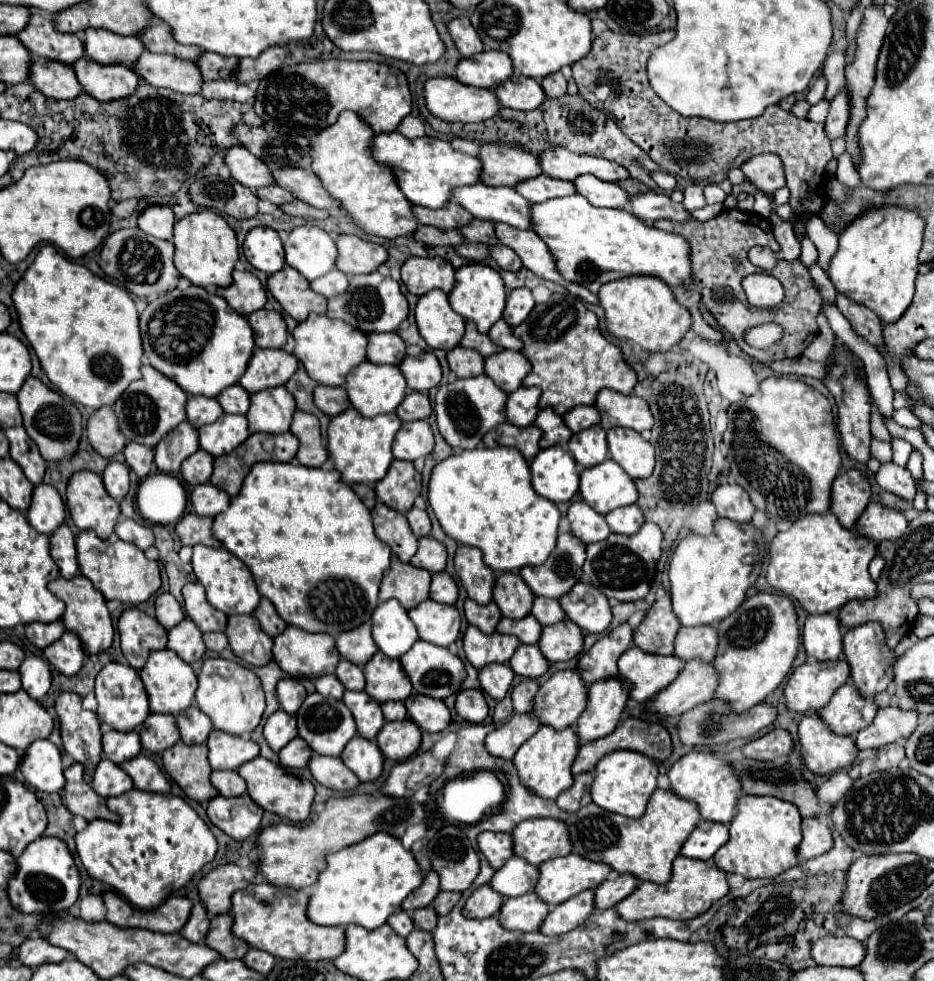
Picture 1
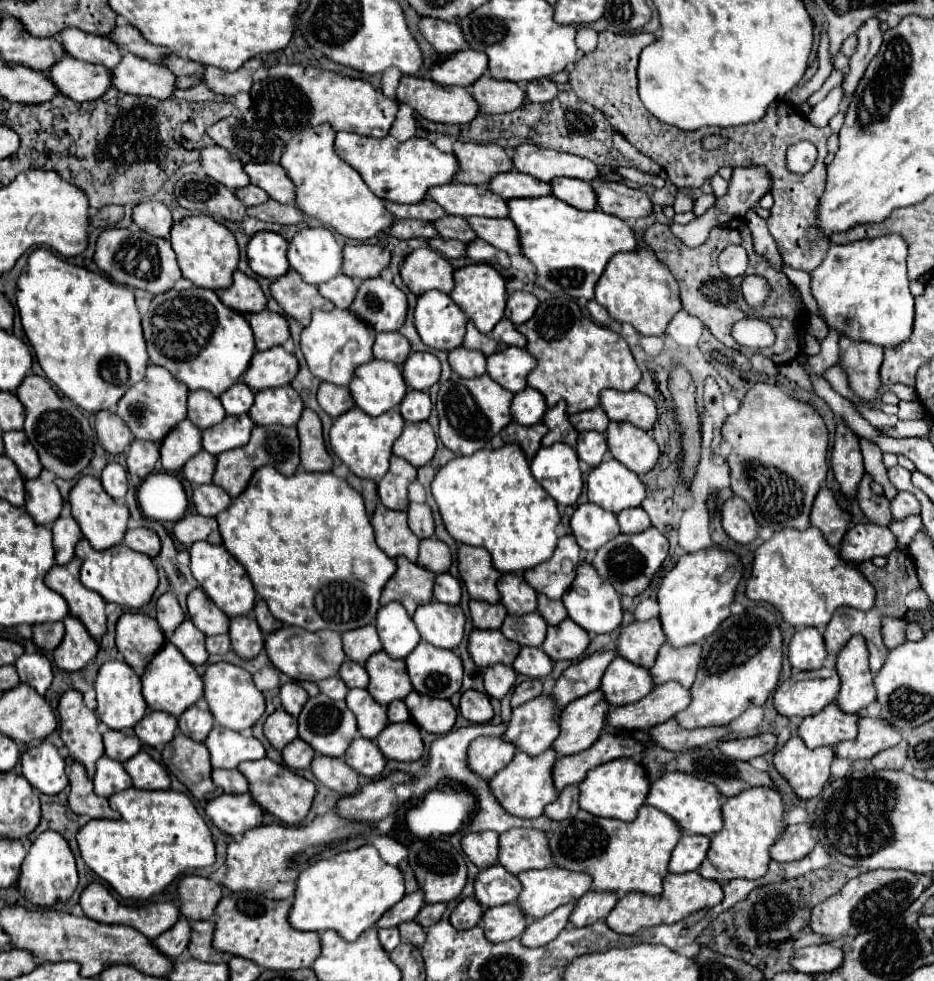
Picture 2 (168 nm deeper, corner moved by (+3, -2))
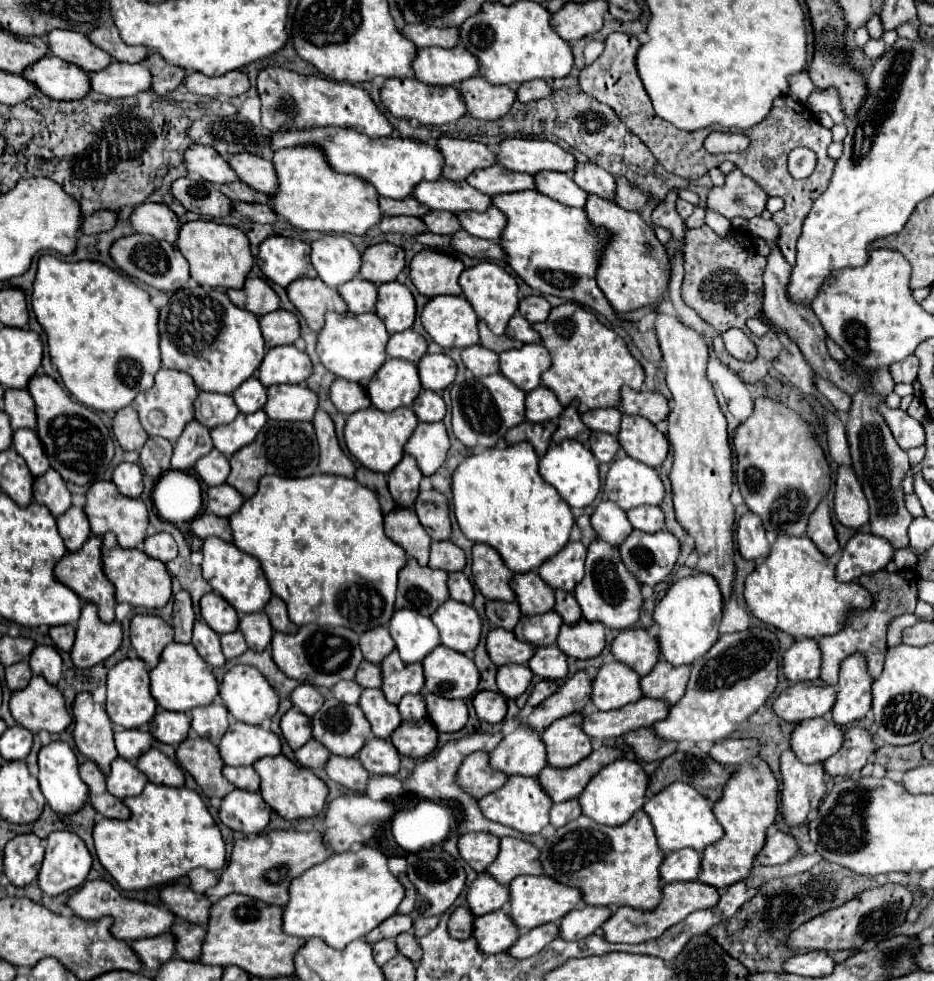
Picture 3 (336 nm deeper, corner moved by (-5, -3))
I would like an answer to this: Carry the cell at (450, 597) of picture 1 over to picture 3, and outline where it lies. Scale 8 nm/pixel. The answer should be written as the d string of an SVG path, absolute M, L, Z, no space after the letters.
M462 572L450 574L448 588L450 588L450 598L452 600L464 602L464 604L472 604L472 600L474 600L474 586Z

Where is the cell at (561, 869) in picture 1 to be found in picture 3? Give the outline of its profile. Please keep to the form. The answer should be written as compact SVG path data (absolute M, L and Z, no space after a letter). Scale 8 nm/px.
M518 876L510 882L510 918L520 930L532 930L536 926L558 922L562 916L566 916L570 910L578 908L582 902L582 894L578 888L570 888L564 884L558 884L556 880L548 876Z

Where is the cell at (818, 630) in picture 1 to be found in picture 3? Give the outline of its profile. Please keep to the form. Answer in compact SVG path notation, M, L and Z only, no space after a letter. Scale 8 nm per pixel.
M796 640L790 650L786 650L782 666L784 674L790 682L816 680L820 674L822 654L818 650L816 640Z

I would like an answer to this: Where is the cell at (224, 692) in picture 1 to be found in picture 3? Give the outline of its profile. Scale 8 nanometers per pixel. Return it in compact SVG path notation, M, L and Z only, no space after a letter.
M234 666L226 672L220 696L228 712L244 722L256 724L270 720L278 712L278 694L254 666Z

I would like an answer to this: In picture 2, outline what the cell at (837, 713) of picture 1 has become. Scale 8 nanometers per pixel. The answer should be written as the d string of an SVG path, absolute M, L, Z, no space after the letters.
M830 703L818 715L812 715L810 719L802 719L798 727L798 735L810 749L822 745L834 747L840 741L856 739L858 719L860 719L858 715L844 713L836 703Z

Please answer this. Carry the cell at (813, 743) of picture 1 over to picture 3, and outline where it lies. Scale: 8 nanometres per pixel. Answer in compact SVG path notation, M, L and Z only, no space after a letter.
M792 750L780 756L782 772L782 796L780 812L788 826L800 826L806 822L808 814L818 808L826 792L826 774L822 764L806 766L796 760Z

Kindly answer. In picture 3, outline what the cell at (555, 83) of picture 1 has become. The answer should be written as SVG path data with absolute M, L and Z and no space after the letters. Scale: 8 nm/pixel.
M532 80L526 84L520 84L516 88L516 100L526 104L530 100L538 100L538 98L546 98L552 94L552 88L544 82L544 80Z

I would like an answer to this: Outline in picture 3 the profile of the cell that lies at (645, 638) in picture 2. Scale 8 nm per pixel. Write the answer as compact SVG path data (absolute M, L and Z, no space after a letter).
M644 628L622 630L614 638L610 652L616 662L630 666L640 676L646 676L660 658L656 638L650 636L650 632Z

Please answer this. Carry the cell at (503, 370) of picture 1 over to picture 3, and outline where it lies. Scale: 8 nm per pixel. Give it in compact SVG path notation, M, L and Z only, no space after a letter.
M524 344L518 350L506 350L500 354L500 372L524 392L538 388L540 376L550 366L550 354L542 344Z

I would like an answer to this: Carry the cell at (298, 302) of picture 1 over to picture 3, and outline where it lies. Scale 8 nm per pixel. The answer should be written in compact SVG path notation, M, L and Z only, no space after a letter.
M298 278L288 288L288 298L296 306L296 310L304 316L306 324L320 332L324 326L324 314L334 312L348 312L346 302L334 288L328 288L318 278Z

